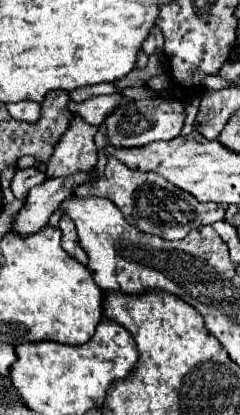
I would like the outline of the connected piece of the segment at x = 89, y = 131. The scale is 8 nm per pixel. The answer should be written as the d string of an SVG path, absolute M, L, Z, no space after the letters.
M80 116L72 120L72 128L64 134L64 140L56 144L52 160L46 164L46 178L66 178L76 172L92 170L98 162L98 152L94 146L96 126L86 124Z

